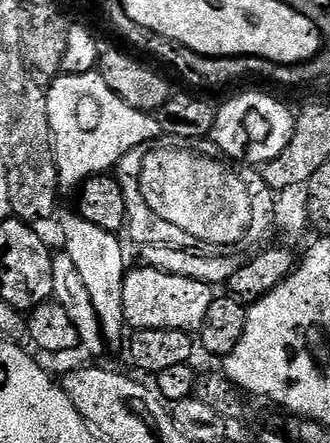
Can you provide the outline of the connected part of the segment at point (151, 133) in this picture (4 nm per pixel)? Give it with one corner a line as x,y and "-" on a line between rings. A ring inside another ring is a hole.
99,72
60,75
49,85
52,86
46,89
46,111
50,115
52,150
56,153
61,186
79,187
91,177
115,170
127,153
161,136
159,120
122,103
106,87

